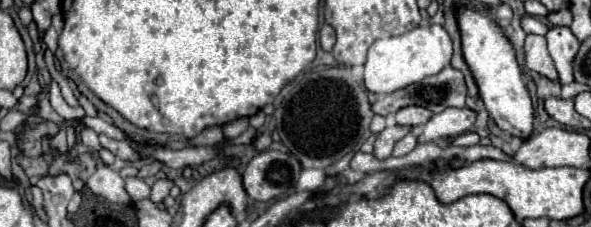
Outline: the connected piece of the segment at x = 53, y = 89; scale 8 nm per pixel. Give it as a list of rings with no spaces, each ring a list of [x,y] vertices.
[[[50,80],[48,92],[50,92],[50,104],[52,104],[52,108],[54,108],[54,110],[64,118],[64,120],[70,120],[72,116],[80,116],[80,114],[84,114],[82,108],[72,110],[72,108],[64,102],[64,98],[62,98],[62,94],[60,94],[60,88],[58,88],[56,80]]]

